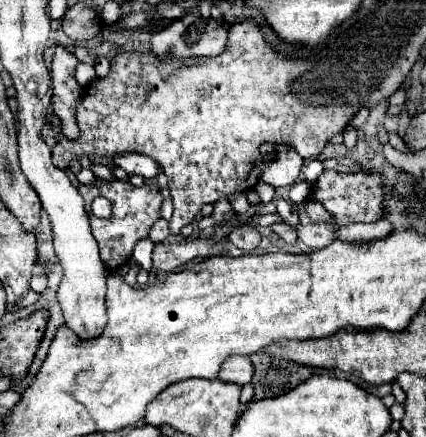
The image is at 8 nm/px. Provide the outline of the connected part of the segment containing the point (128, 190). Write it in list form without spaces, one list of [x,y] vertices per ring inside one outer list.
[[[95,179],[93,185],[77,185],[77,191],[81,193],[81,197],[85,199],[85,209],[89,211],[91,207],[91,201],[93,197],[97,195],[103,195],[111,201],[113,205],[113,211],[111,211],[111,217],[107,219],[97,219],[93,213],[89,213],[89,221],[91,221],[91,231],[93,231],[93,237],[97,239],[99,243],[99,253],[101,253],[101,259],[103,263],[107,265],[107,269],[115,271],[119,269],[121,265],[125,265],[129,259],[131,259],[131,253],[133,253],[133,247],[139,239],[145,239],[149,229],[153,227],[153,223],[161,217],[159,215],[159,207],[163,203],[163,197],[161,197],[161,191],[157,185],[149,187],[149,185],[141,185],[141,187],[133,187],[129,181],[119,181],[119,179],[111,179],[111,181],[105,181],[105,179]]]

